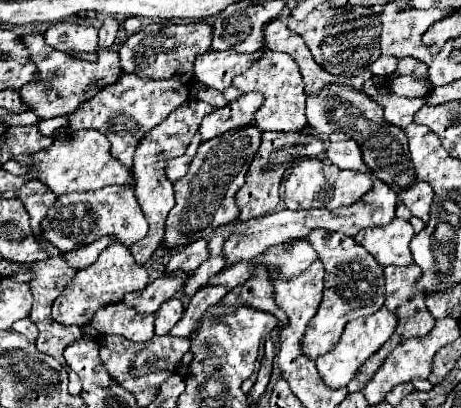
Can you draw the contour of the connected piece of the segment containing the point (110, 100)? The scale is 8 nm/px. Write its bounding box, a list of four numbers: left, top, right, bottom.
[69,73,189,169]

